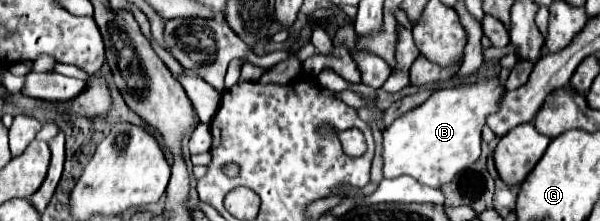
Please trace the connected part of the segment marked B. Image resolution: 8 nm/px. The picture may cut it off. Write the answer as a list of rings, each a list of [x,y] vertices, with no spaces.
[[[482,79],[474,85],[440,89],[432,93],[426,103],[398,117],[390,127],[384,129],[384,177],[392,179],[398,175],[410,175],[430,187],[450,183],[454,175],[468,169],[480,157],[480,133],[486,123],[486,115],[498,109],[498,99],[502,93],[504,89],[500,89],[498,79]]]

